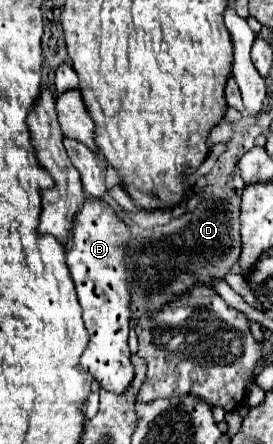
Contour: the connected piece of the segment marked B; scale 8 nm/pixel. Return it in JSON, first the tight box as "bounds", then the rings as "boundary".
{"bounds":[67,198,133,392],"boundary":[[[87,198],[73,220],[71,244],[67,252],[67,266],[77,288],[79,304],[83,308],[83,322],[89,332],[89,346],[81,356],[81,366],[93,374],[101,388],[109,392],[125,392],[133,380],[131,352],[127,346],[129,332],[129,302],[131,290],[127,284],[127,244],[131,242],[129,226],[113,212],[113,208],[97,198]]]}

